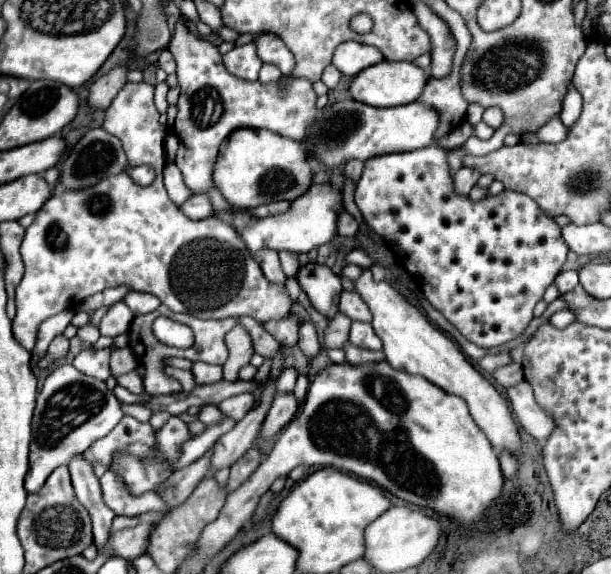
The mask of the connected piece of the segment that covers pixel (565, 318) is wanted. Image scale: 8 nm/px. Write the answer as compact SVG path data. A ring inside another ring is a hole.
M562 309L562 311L556 311L552 317L550 317L550 323L554 325L554 327L566 327L566 325L570 325L572 321L574 321L576 317L574 317L574 313L570 311L570 309Z

